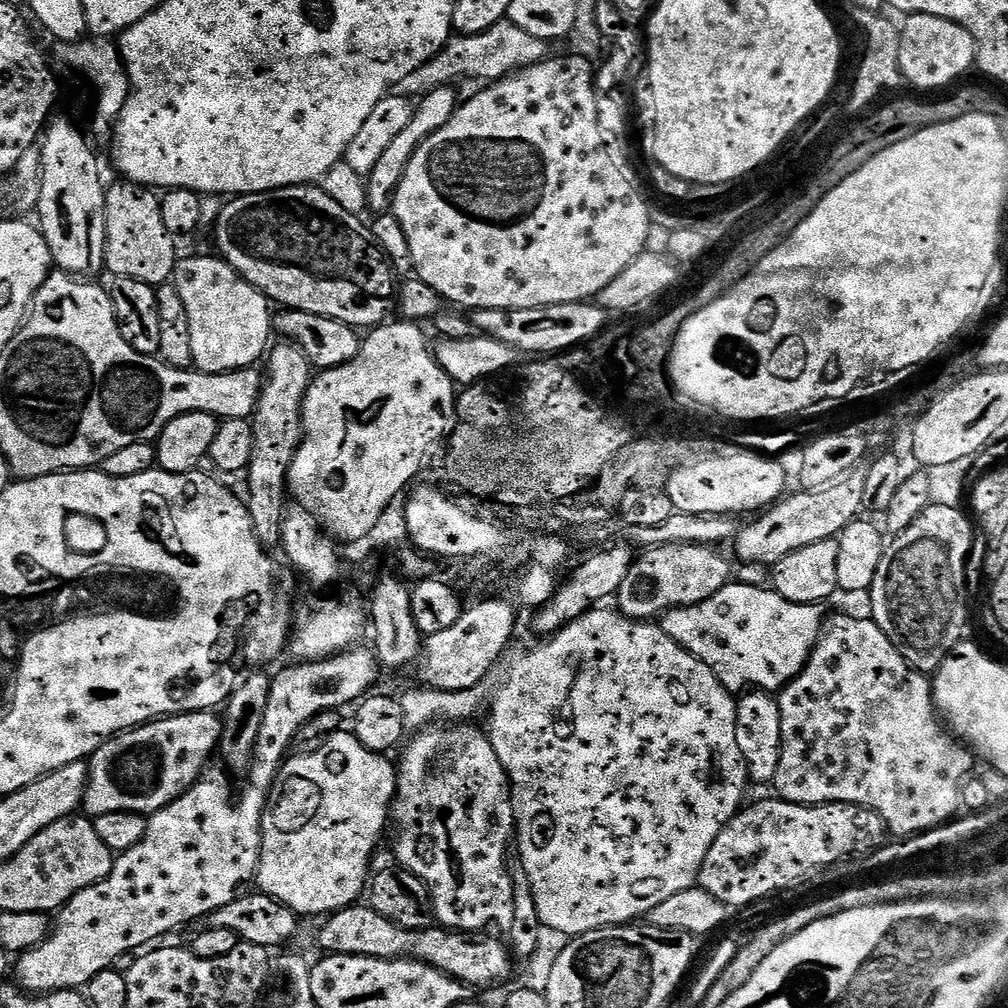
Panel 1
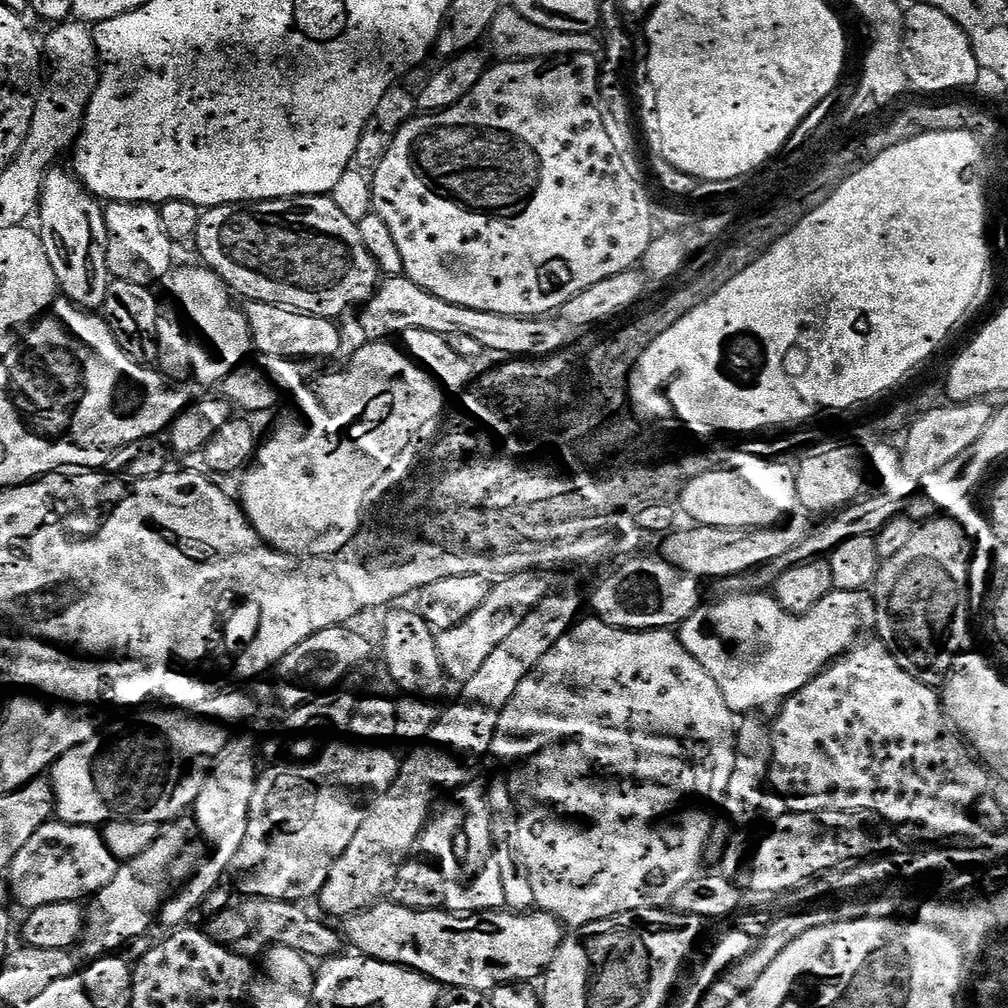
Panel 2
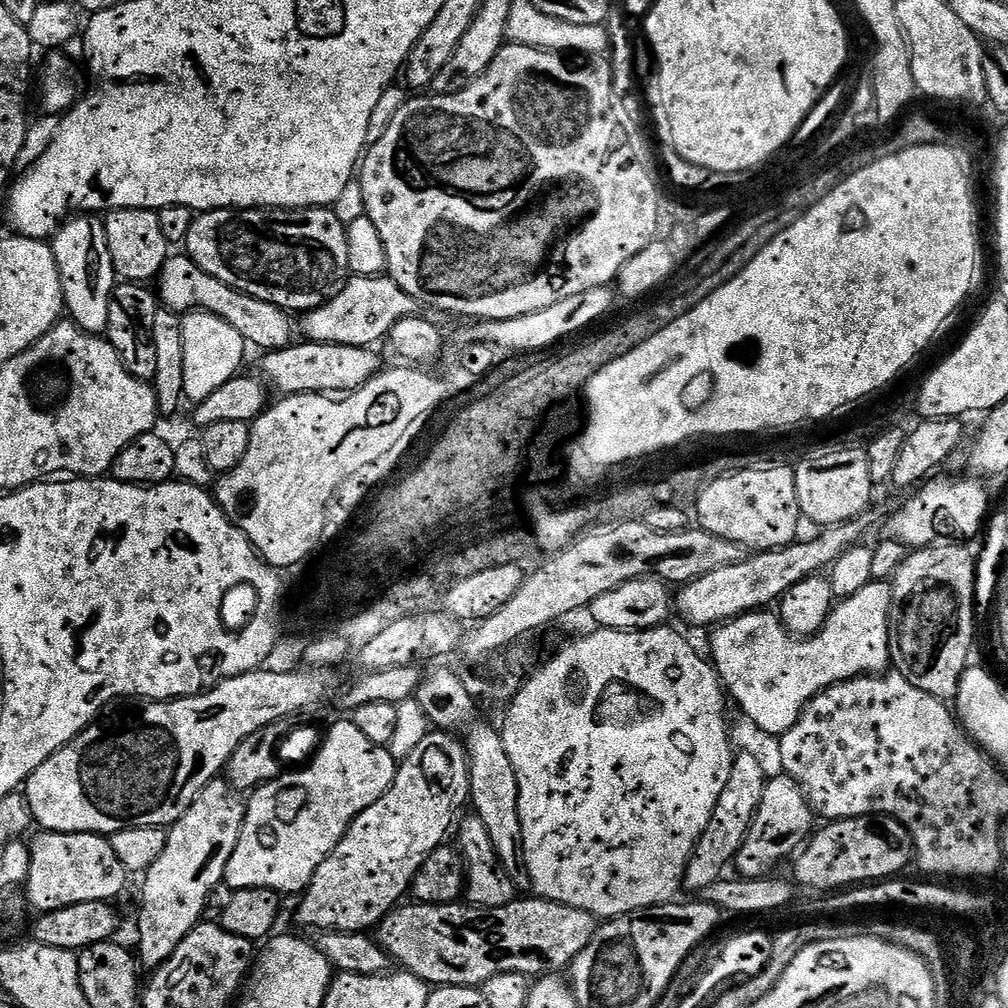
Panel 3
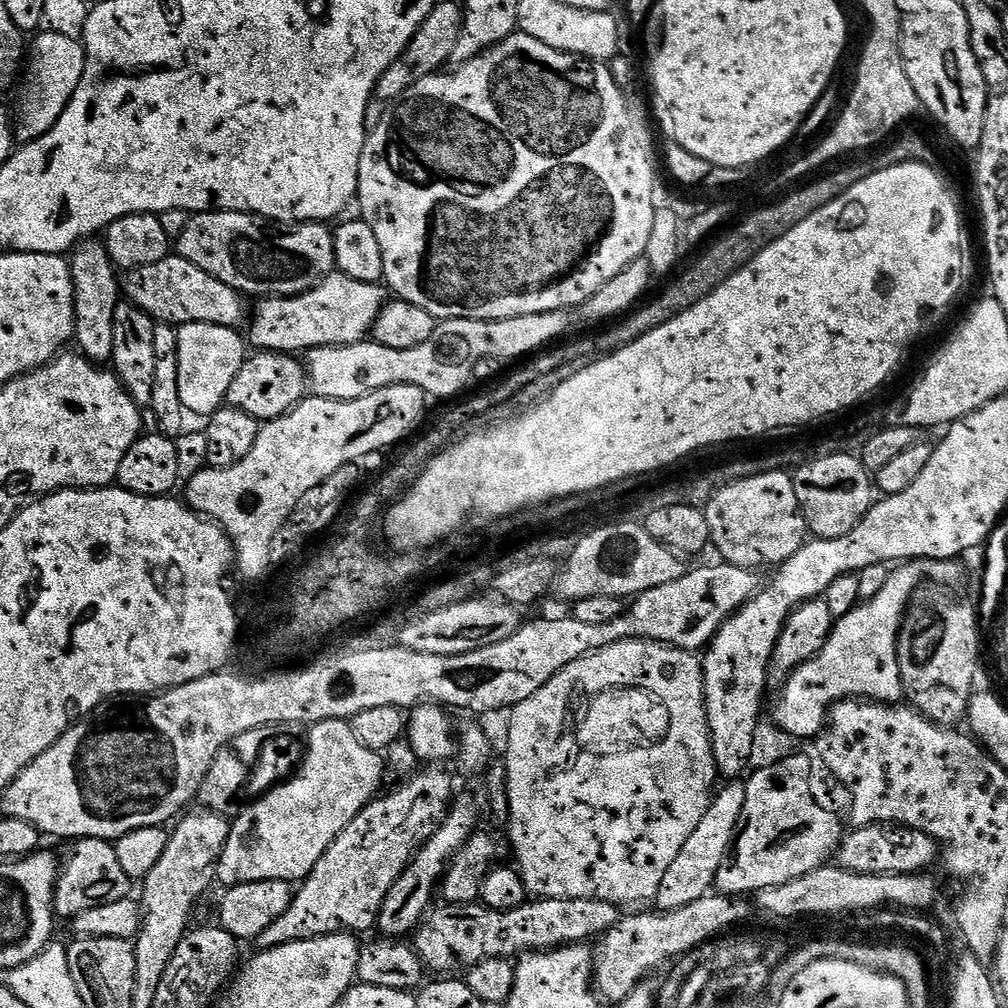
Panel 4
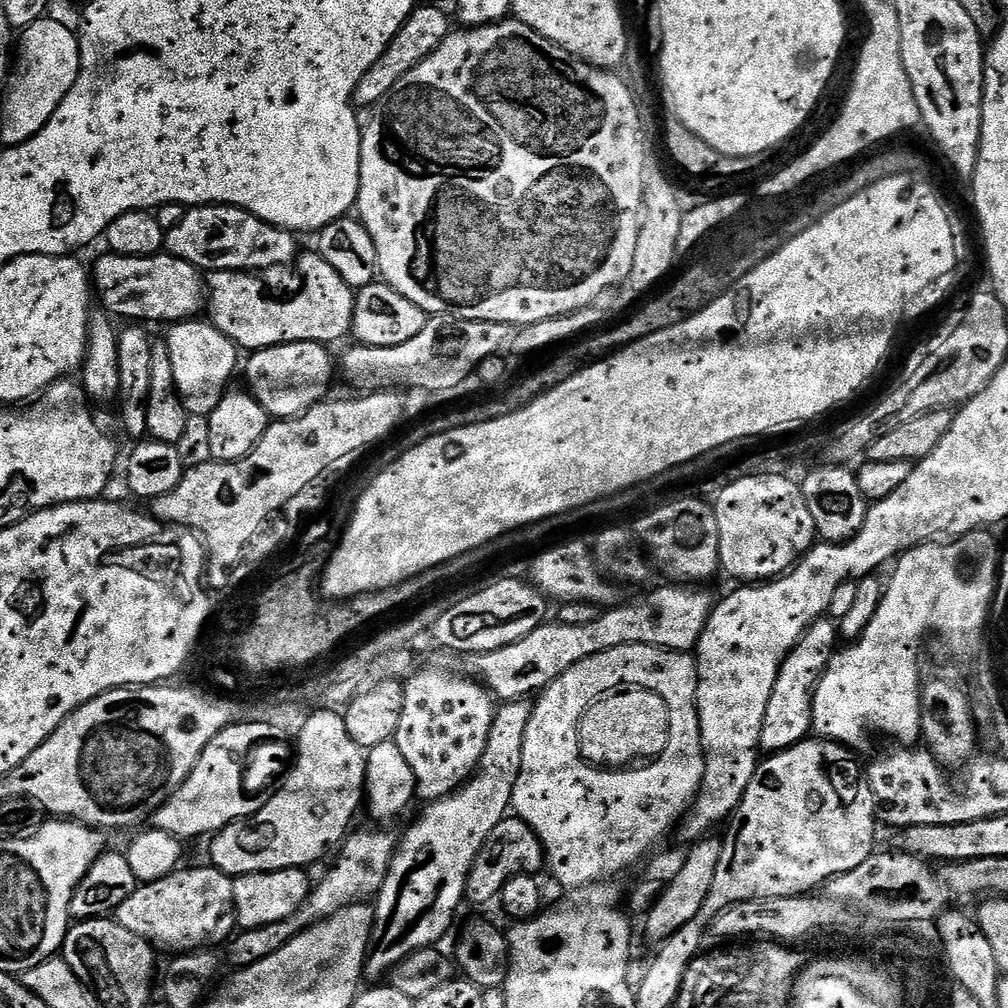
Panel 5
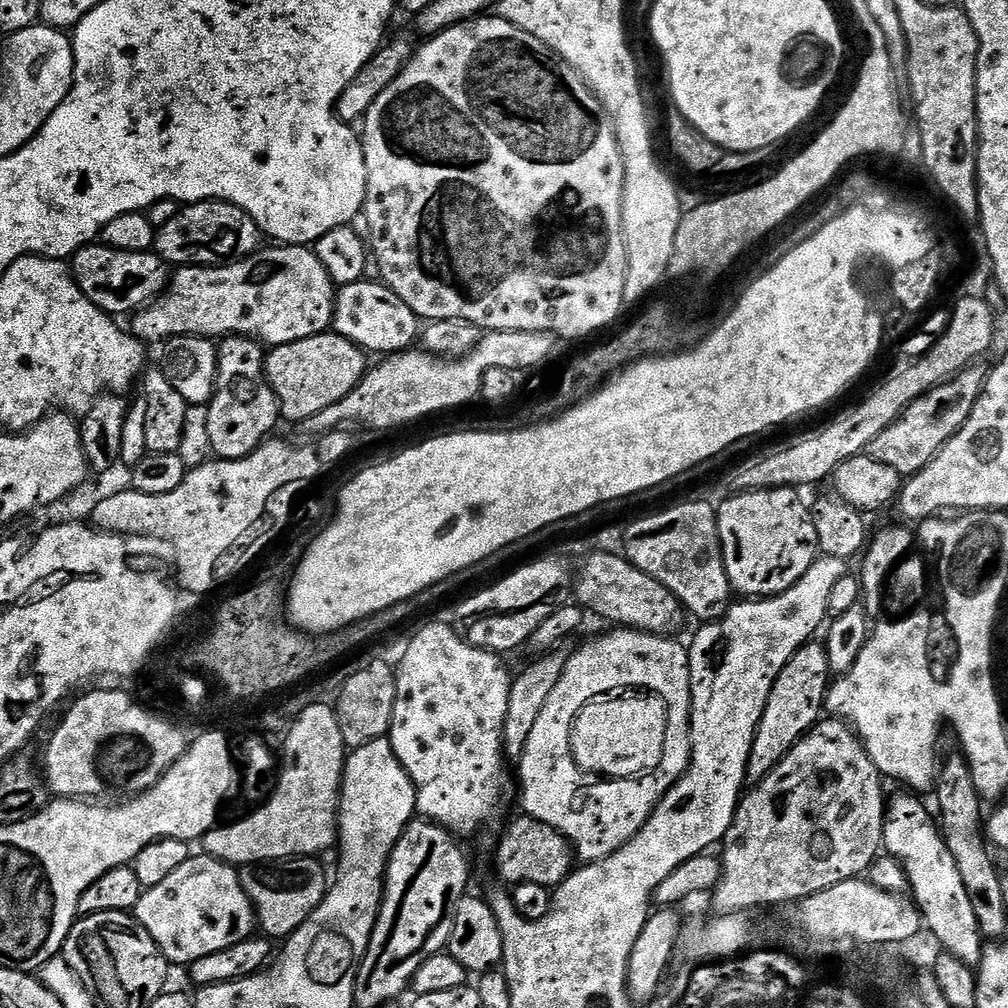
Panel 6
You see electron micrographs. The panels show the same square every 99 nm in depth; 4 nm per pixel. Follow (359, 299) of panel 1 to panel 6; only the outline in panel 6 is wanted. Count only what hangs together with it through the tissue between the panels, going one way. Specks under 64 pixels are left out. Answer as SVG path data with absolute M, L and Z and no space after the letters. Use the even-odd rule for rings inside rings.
M202 200L199 204L183 205L166 226L156 229L154 251L170 266L219 266L233 260L244 260L259 252L261 247L262 233L250 214L226 200Z

